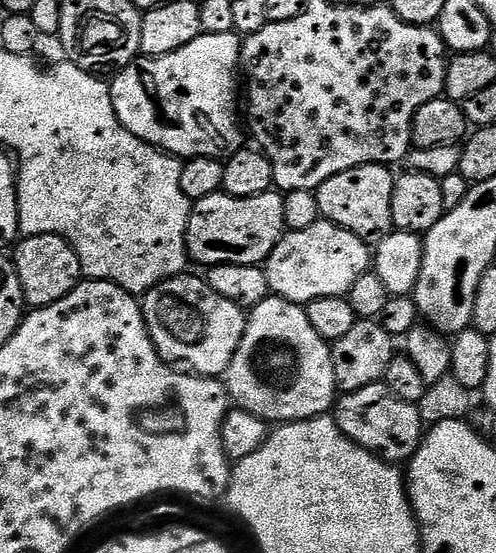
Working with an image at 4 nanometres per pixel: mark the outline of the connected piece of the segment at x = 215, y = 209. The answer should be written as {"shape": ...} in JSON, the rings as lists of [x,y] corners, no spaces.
{"shape":[[[221,191],[192,203],[187,227],[187,254],[194,263],[196,260],[207,268],[218,264],[262,265],[286,232],[285,202],[278,191],[253,198],[237,198]]]}

